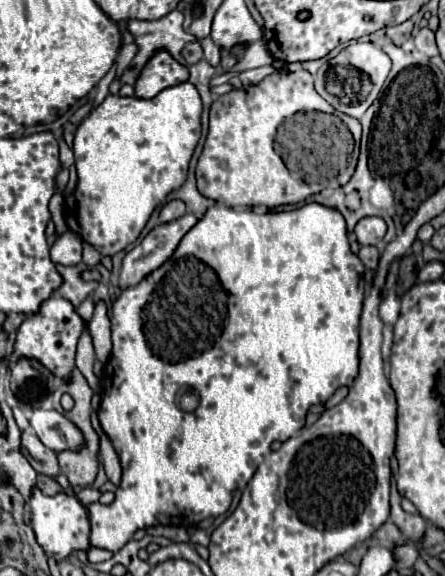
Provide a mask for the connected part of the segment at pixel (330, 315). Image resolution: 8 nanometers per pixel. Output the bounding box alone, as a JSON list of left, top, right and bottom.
[88,204,366,552]

